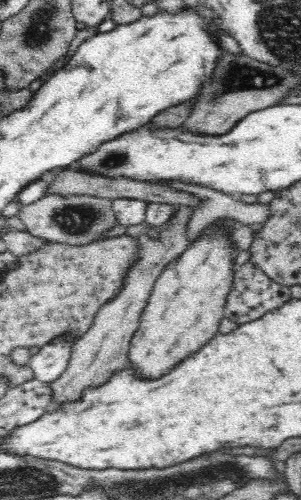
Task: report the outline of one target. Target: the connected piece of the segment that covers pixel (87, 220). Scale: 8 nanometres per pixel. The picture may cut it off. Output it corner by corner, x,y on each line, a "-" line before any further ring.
47,194
37,202
21,206
17,216
29,234
71,246
86,245
105,239
106,234
119,225
116,223
112,199
82,194

